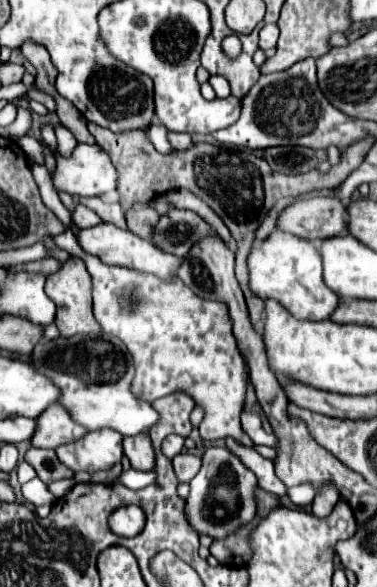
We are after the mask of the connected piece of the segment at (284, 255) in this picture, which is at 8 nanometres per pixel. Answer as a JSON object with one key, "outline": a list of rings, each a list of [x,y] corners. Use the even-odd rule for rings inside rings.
{"outline":[[[274,231],[260,245],[252,247],[248,255],[248,285],[256,297],[276,299],[296,319],[322,321],[338,305],[338,295],[322,281],[322,261],[316,243],[284,231]]]}

